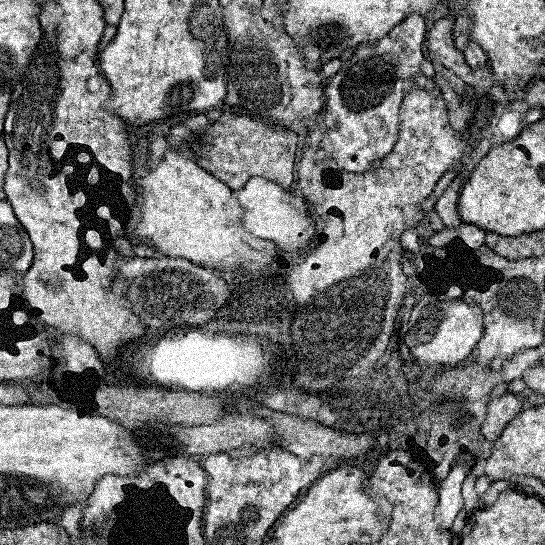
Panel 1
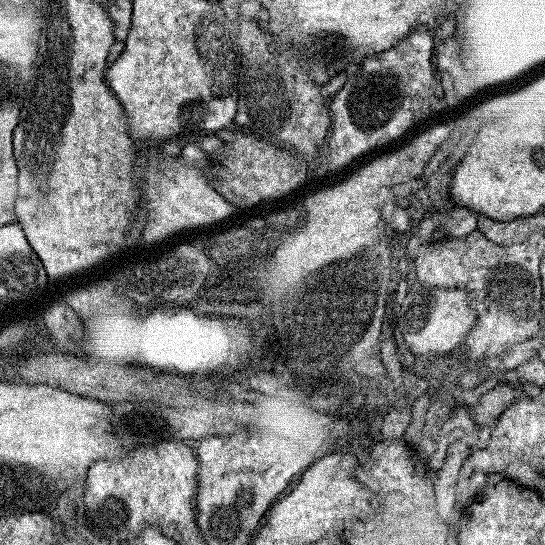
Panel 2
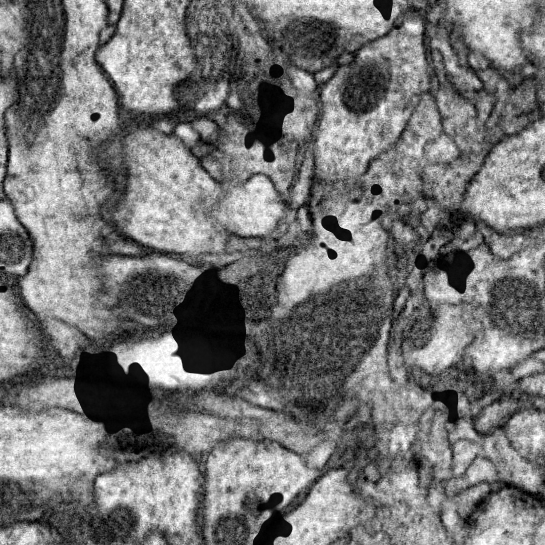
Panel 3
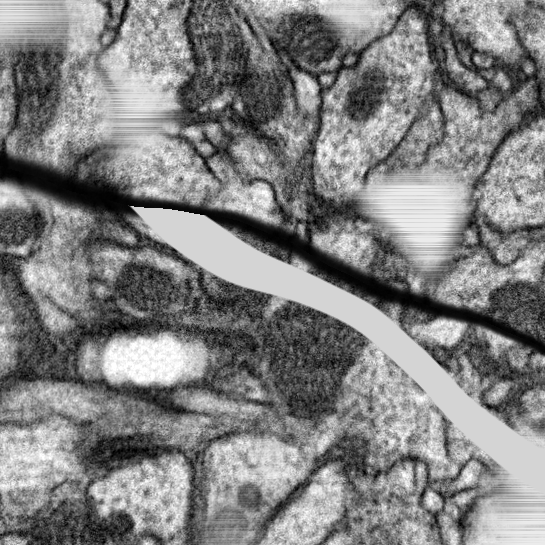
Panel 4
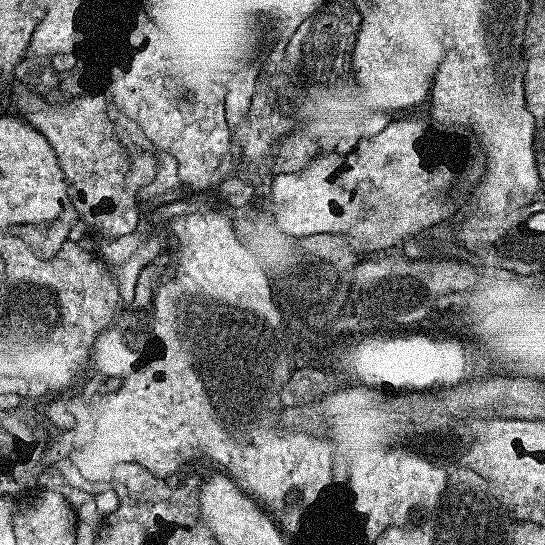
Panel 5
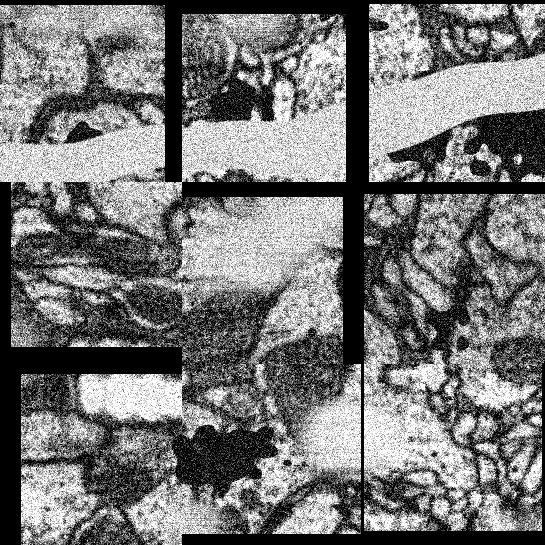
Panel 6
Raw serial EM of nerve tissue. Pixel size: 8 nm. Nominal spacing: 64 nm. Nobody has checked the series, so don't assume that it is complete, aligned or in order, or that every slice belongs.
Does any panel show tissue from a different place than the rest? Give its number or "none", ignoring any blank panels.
none

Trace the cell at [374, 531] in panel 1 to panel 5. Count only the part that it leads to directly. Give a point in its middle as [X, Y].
[236, 524]

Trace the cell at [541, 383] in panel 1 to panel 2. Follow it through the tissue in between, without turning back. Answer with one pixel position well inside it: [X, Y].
[535, 372]

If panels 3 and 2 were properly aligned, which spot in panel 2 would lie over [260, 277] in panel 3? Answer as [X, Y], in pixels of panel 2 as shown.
[250, 257]

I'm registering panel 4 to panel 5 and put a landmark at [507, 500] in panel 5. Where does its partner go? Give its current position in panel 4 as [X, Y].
[28, 511]

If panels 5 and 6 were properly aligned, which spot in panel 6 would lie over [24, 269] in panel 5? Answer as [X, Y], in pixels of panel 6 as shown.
[530, 321]

